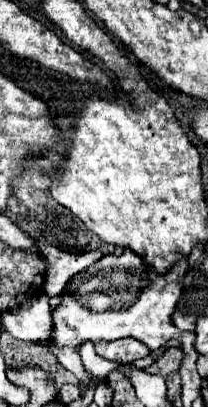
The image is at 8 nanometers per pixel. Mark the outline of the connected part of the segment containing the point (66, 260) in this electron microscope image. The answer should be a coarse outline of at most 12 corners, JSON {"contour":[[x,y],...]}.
{"contour":[[45,247],[45,293],[63,293],[67,281],[101,259],[101,251],[69,253]]}

